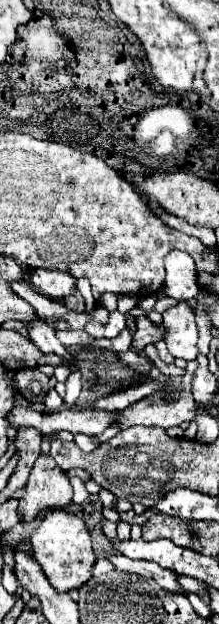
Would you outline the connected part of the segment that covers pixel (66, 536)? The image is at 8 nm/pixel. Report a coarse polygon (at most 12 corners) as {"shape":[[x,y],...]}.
{"shape":[[47,511],[31,535],[35,561],[57,591],[91,579],[87,523]]}

